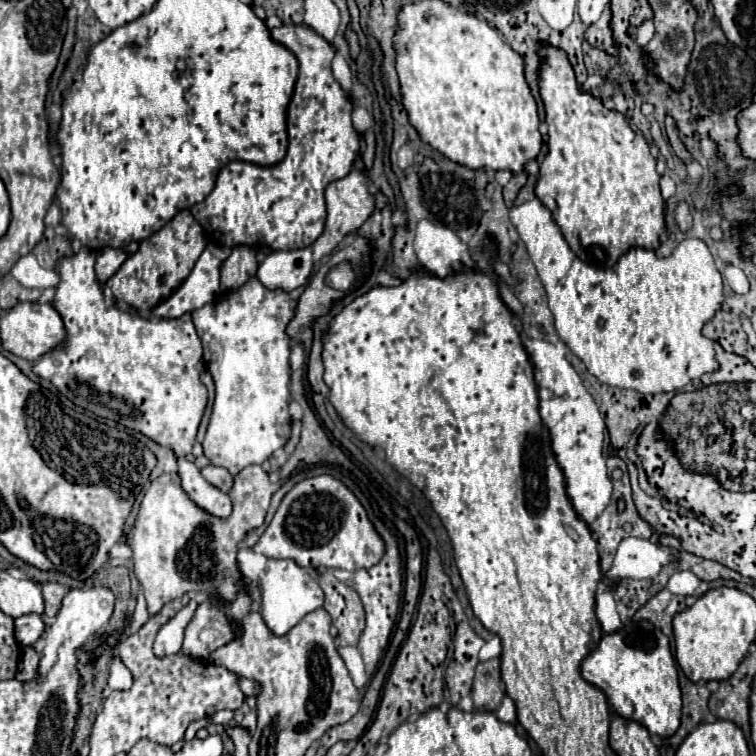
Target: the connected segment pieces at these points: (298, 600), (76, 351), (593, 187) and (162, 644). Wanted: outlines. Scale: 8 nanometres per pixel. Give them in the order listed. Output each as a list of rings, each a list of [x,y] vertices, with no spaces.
[[[269,558],[265,570],[259,574],[259,588],[263,596],[261,614],[267,626],[279,636],[289,632],[309,610],[323,606],[323,590],[315,582],[315,576],[291,560]]]
[[[81,248],[77,254],[63,258],[59,262],[59,270],[61,270],[61,282],[55,288],[53,306],[57,308],[57,312],[65,322],[67,340],[61,348],[45,354],[35,364],[33,368],[35,374],[41,378],[49,378],[59,388],[59,392],[63,392],[73,404],[91,410],[101,418],[117,420],[123,426],[143,432],[157,444],[175,450],[175,454],[179,456],[181,486],[189,494],[189,498],[209,514],[227,518],[231,514],[229,496],[221,492],[217,486],[211,486],[201,476],[199,468],[185,460],[185,454],[191,452],[195,444],[197,428],[207,404],[207,388],[199,382],[199,372],[203,370],[203,350],[201,340],[193,326],[191,313],[183,314],[183,318],[175,320],[163,318],[159,322],[151,322],[127,310],[105,308],[105,300],[99,282],[95,278],[95,254],[87,248]]]
[[[539,46],[539,54],[543,54],[543,66],[539,66],[539,92],[545,104],[549,132],[547,154],[539,166],[541,174],[535,186],[537,198],[551,210],[569,248],[589,266],[611,268],[619,256],[633,246],[655,250],[659,246],[659,234],[665,230],[665,202],[659,190],[659,174],[649,144],[643,134],[633,132],[623,114],[605,108],[599,98],[577,84],[571,62],[567,62],[563,50],[555,50],[555,46]]]
[[[191,598],[191,602],[189,602],[183,610],[179,610],[177,616],[159,630],[159,634],[157,634],[157,638],[155,638],[155,656],[157,656],[157,658],[165,658],[165,656],[177,654],[177,652],[181,650],[185,626],[187,626],[189,620],[193,618],[197,606],[199,606],[197,600]]]

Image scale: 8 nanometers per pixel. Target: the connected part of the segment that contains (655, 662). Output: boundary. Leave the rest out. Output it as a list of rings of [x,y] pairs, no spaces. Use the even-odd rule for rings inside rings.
[[[629,622],[621,630],[605,634],[597,648],[581,662],[583,678],[601,688],[611,708],[629,720],[637,720],[651,734],[671,736],[681,722],[681,690],[675,660],[667,636],[651,622]]]

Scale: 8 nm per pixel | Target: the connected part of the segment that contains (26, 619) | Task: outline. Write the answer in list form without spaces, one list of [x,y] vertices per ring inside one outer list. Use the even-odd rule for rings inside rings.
[[[27,614],[15,620],[15,638],[21,646],[31,646],[41,638],[45,630],[45,622],[41,620],[39,614]]]

